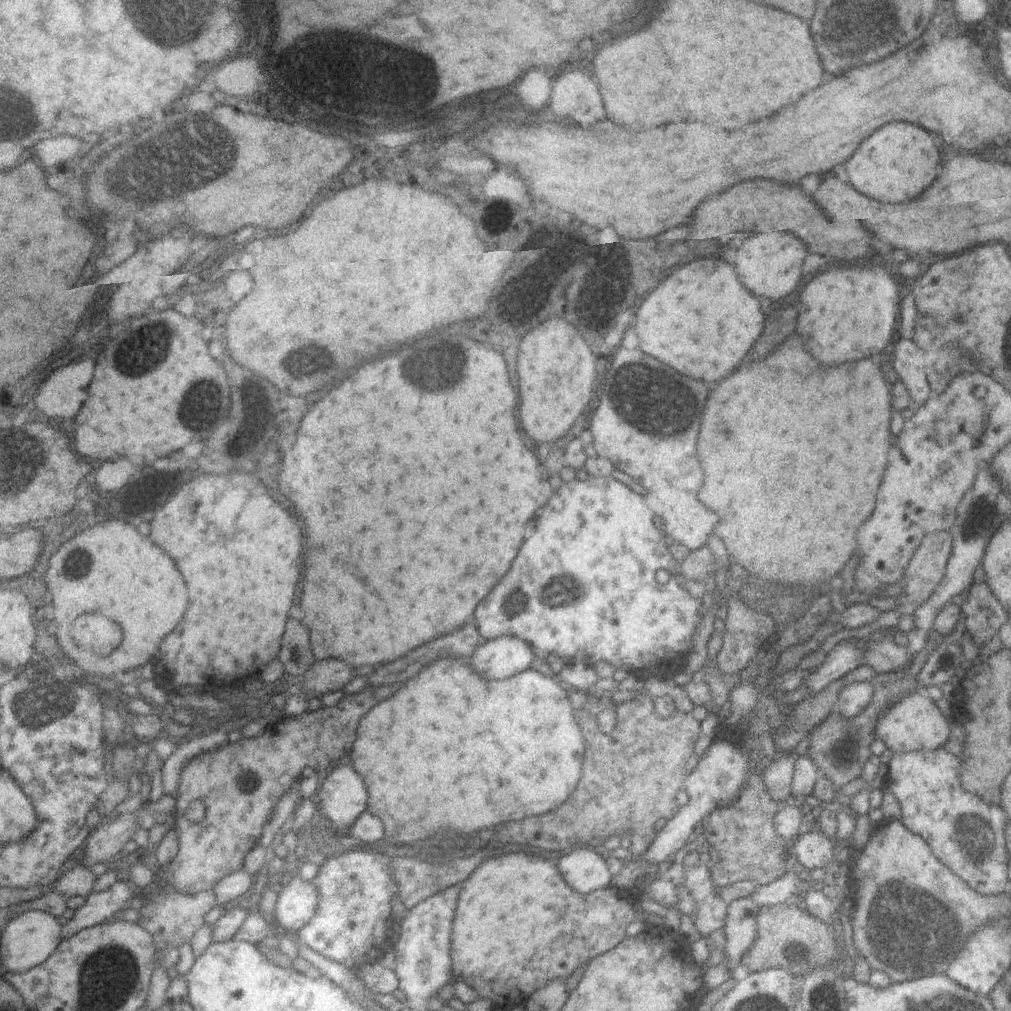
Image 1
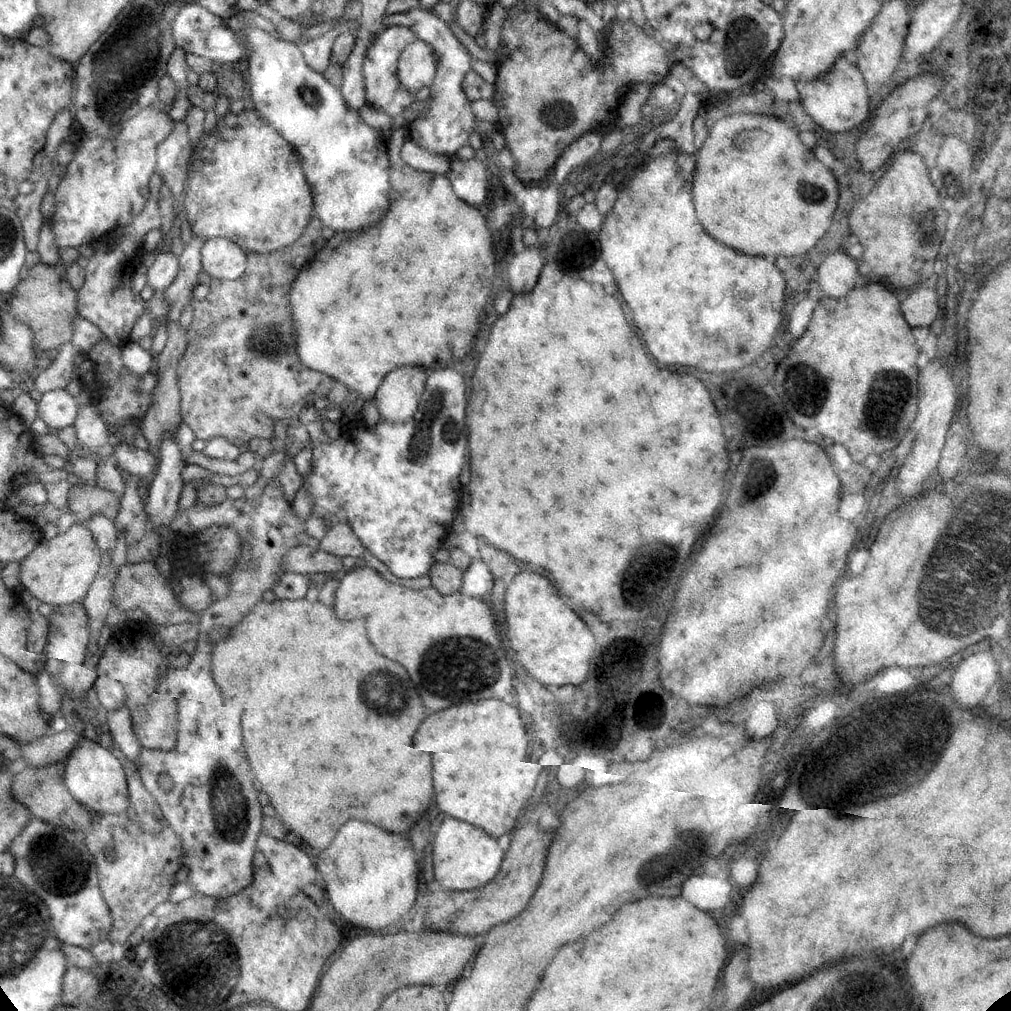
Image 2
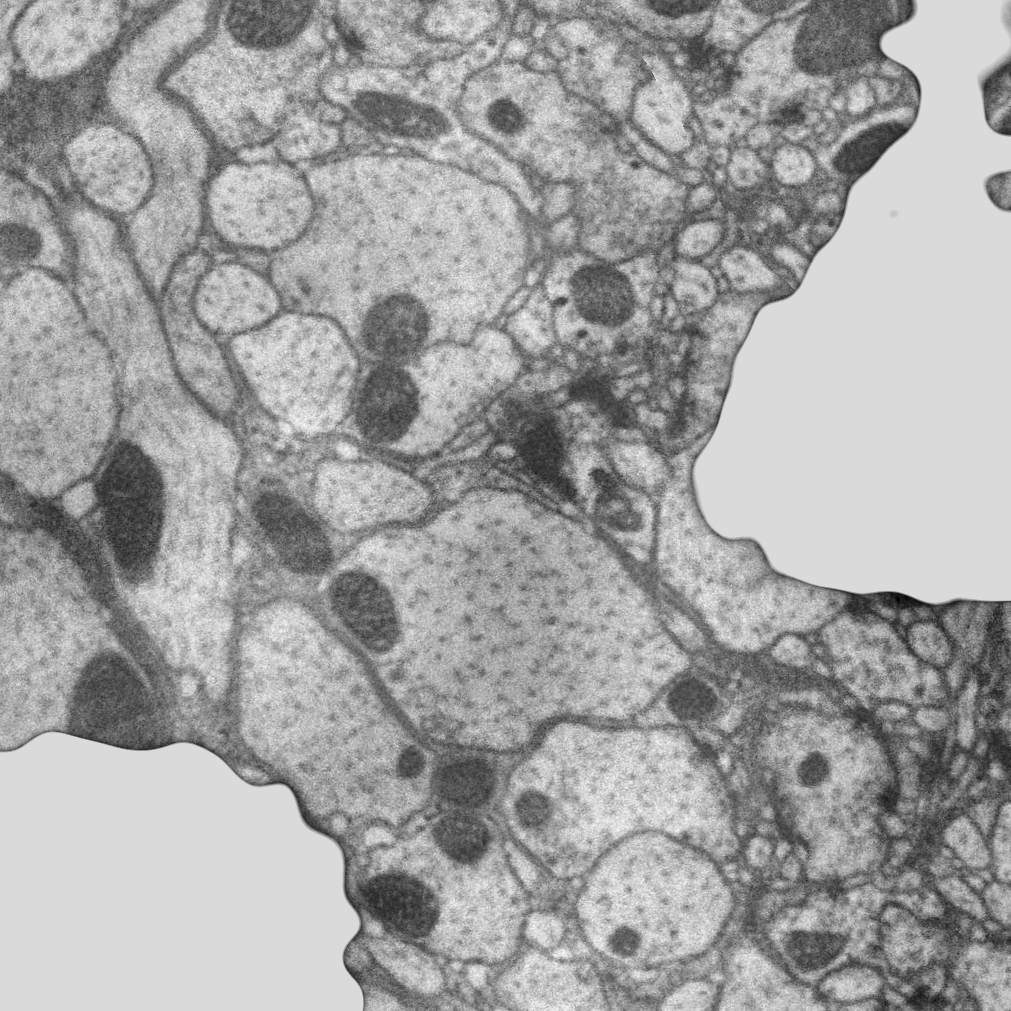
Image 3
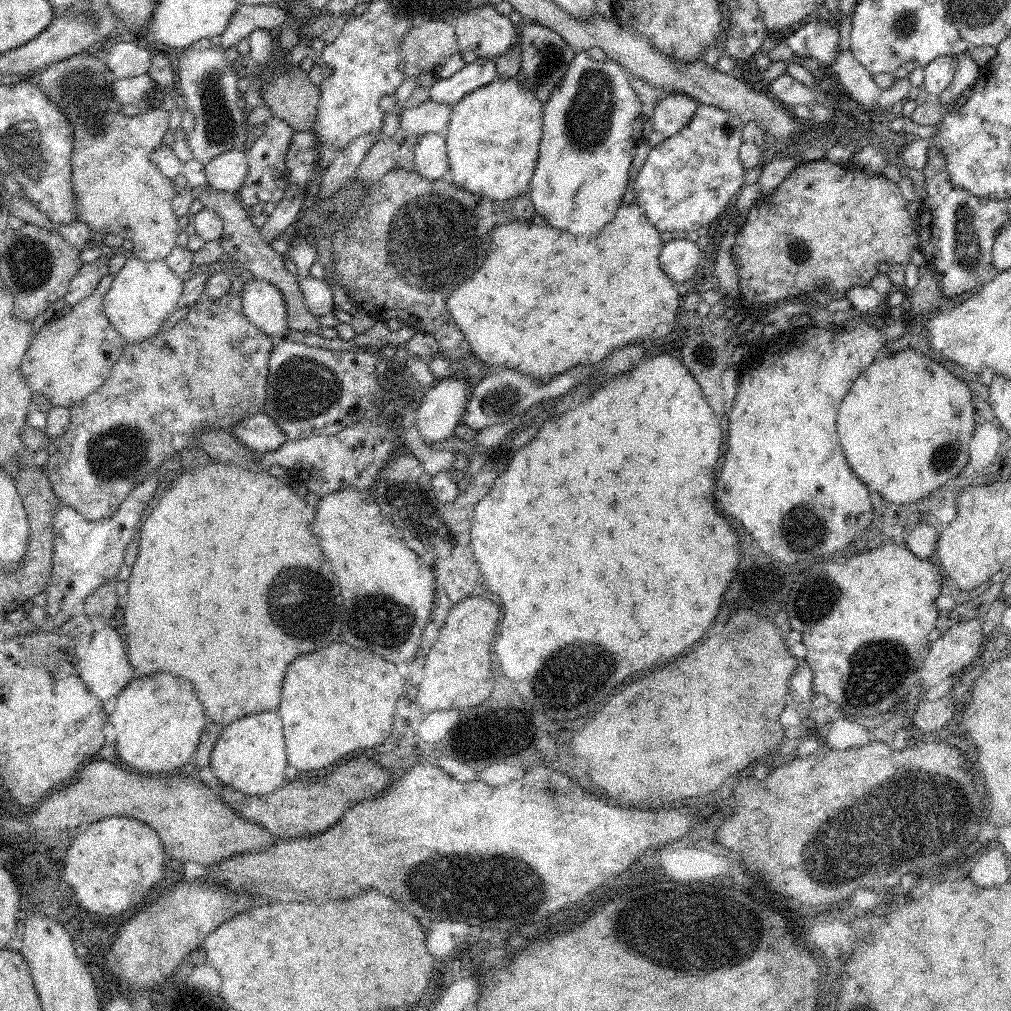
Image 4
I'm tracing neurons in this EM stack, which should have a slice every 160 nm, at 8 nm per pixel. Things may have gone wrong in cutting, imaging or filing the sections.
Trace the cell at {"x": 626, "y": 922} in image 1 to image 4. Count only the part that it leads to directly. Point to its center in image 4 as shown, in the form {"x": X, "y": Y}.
{"x": 494, "y": 136}

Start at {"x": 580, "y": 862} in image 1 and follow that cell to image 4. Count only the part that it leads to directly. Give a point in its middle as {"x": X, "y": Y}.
{"x": 430, "y": 154}

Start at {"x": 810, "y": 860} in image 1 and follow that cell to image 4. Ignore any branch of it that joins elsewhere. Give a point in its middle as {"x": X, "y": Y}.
{"x": 229, "y": 173}

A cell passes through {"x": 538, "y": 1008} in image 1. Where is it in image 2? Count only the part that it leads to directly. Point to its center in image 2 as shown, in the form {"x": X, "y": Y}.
{"x": 174, "y": 153}

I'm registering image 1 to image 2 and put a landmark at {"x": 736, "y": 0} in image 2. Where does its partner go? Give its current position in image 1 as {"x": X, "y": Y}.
{"x": 20, "y": 752}

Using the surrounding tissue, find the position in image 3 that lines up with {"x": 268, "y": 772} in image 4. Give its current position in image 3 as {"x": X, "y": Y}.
{"x": 218, "y": 315}

